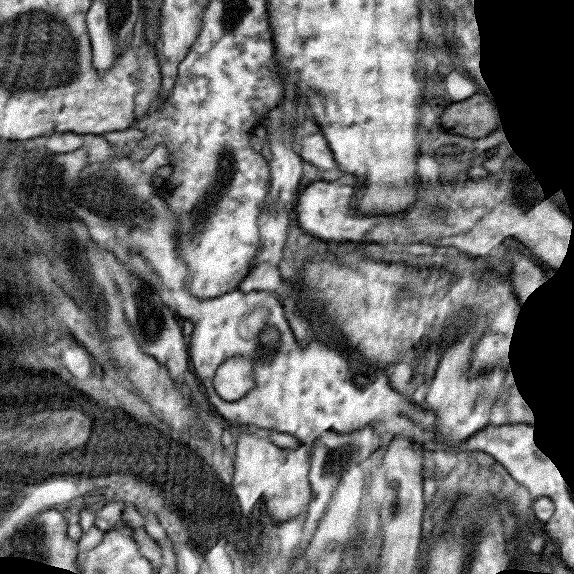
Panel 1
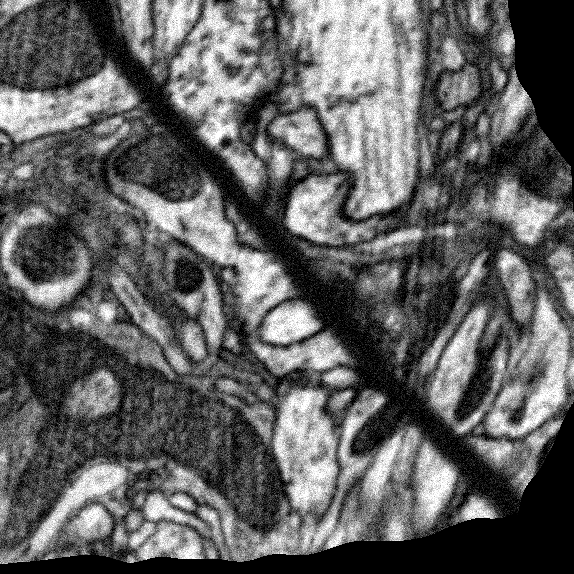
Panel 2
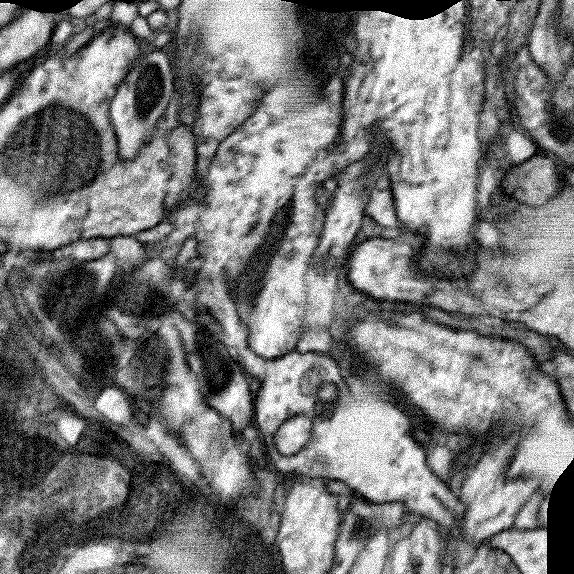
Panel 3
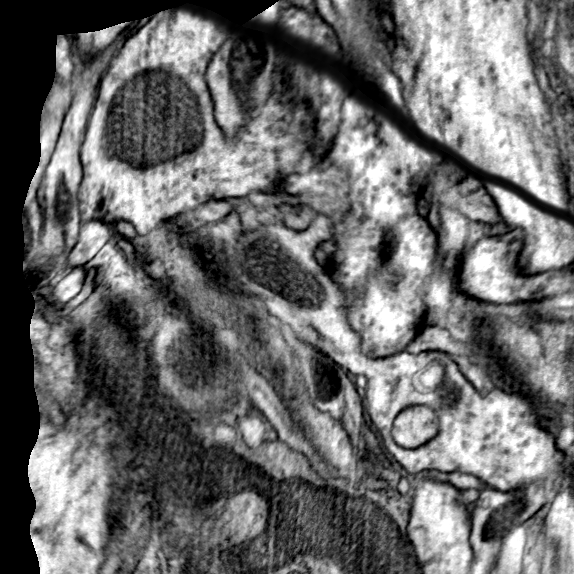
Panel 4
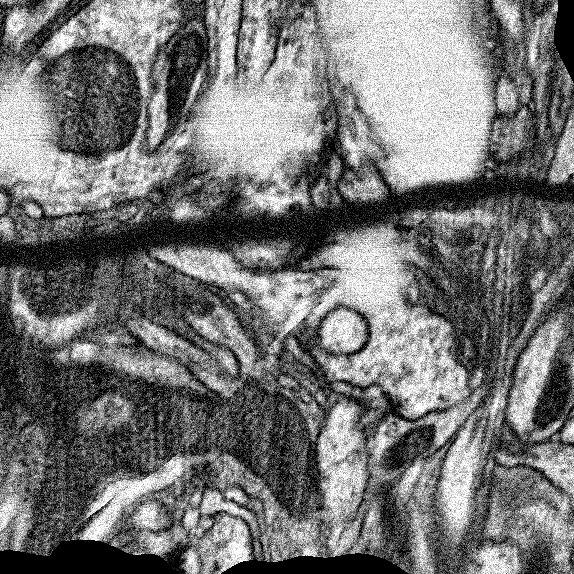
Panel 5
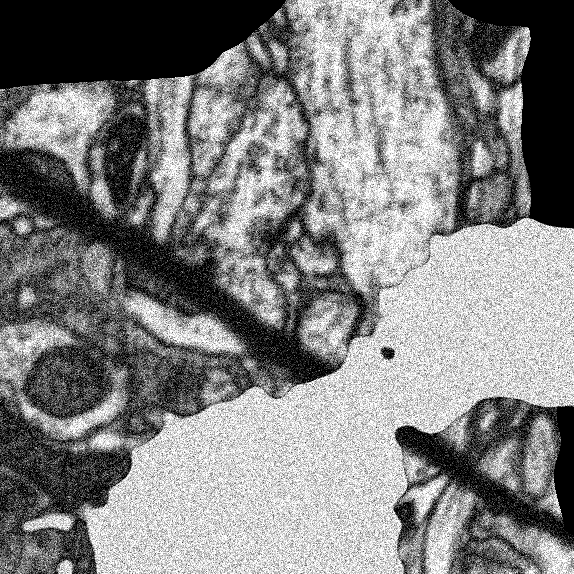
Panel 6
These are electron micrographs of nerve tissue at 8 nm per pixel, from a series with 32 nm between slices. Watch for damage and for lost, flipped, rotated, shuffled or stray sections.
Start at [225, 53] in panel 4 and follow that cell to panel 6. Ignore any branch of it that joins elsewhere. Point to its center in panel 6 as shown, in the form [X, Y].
[117, 156]

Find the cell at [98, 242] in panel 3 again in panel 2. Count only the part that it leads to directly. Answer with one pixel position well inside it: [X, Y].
[107, 127]

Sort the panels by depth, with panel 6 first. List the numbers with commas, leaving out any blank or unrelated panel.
6, 5, 2, 4, 1, 3

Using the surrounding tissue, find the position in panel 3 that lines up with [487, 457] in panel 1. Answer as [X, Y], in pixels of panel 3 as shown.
[505, 557]

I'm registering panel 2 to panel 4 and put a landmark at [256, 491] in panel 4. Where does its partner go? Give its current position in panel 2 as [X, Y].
[113, 371]

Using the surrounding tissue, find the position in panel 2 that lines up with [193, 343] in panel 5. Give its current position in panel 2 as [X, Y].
[173, 322]

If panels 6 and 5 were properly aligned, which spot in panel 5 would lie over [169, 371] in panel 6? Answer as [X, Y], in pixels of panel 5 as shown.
[153, 284]

